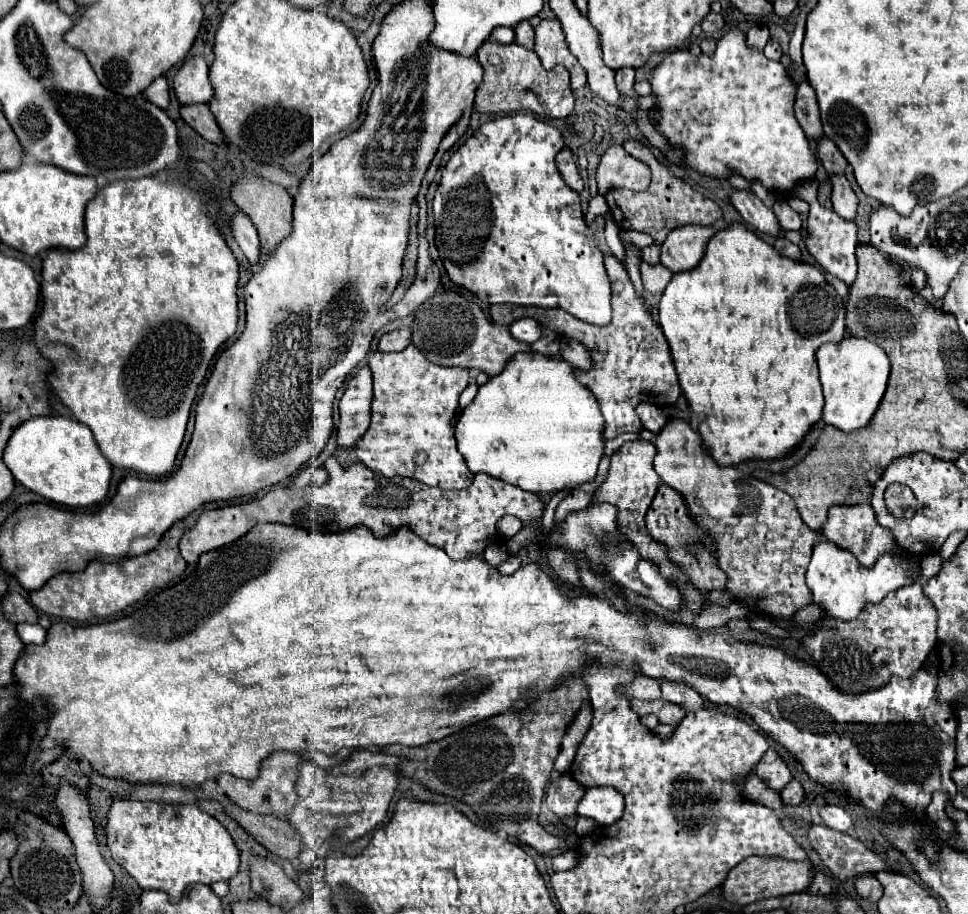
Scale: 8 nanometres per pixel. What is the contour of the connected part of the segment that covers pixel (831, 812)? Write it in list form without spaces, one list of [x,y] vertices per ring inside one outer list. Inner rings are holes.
[[[825,804],[819,808],[819,814],[821,814],[821,820],[825,826],[833,828],[833,830],[839,830],[839,832],[849,832],[853,822],[849,818],[849,814],[839,808],[839,806],[833,806],[833,804]]]

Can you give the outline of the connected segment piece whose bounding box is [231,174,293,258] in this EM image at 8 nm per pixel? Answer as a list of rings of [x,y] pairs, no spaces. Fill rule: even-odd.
[[[245,174],[231,190],[233,202],[239,206],[243,214],[249,216],[249,220],[255,224],[261,240],[261,256],[267,258],[277,244],[291,234],[291,208],[293,208],[293,198],[287,194],[287,190],[279,184],[271,184],[263,178]]]

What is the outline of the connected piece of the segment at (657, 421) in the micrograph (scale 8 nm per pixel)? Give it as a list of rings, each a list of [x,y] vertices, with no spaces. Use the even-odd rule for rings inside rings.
[[[639,404],[637,406],[637,414],[643,422],[643,426],[653,432],[653,434],[659,434],[659,430],[667,424],[667,416],[663,414],[663,410],[655,404]]]

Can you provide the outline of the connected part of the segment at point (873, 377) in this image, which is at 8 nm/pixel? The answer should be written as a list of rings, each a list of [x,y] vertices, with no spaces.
[[[845,336],[841,342],[827,342],[817,350],[817,366],[821,374],[821,386],[825,396],[823,422],[833,424],[843,432],[853,432],[865,426],[875,414],[889,380],[889,358],[879,344],[859,338]]]

